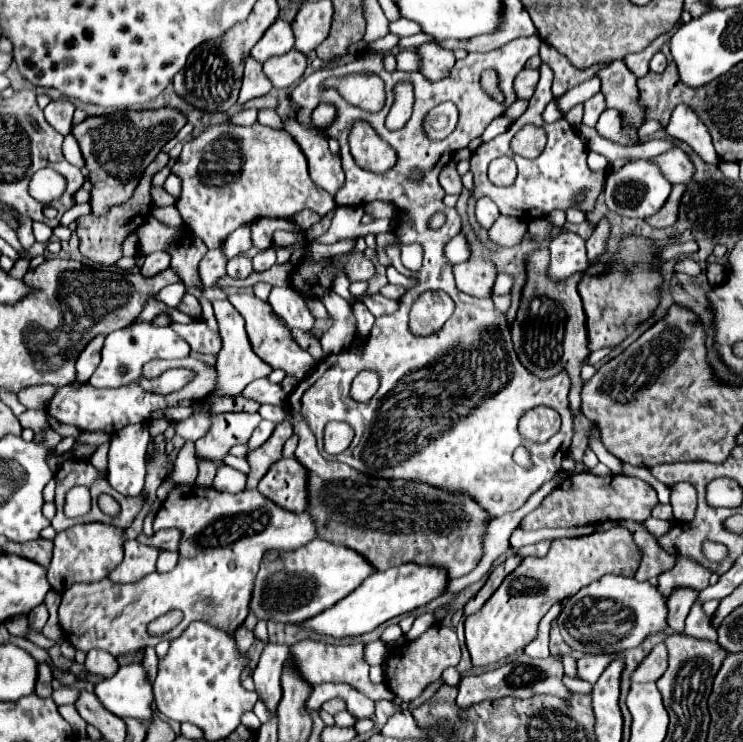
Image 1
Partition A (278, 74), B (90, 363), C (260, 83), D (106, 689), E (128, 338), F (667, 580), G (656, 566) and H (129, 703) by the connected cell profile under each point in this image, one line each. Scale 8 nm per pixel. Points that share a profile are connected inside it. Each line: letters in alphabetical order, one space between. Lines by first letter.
A
B
C
D H
E
F
G

